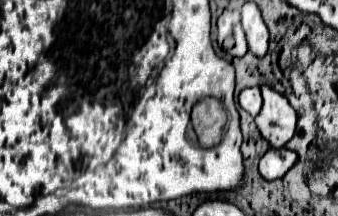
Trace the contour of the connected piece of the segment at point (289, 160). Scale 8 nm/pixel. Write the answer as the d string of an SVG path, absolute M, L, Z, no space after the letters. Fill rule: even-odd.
M269 149L267 155L263 155L261 161L259 161L259 173L267 181L281 179L295 163L297 163L297 153L295 151L289 151L289 149L273 151L273 149Z

